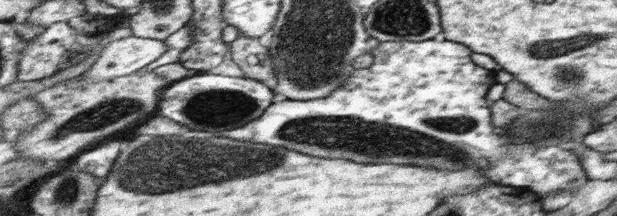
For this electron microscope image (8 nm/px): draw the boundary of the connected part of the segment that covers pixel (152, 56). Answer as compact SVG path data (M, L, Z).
M131 35L111 41L97 63L82 74L83 80L87 80L87 84L95 84L129 76L157 60L165 53L165 49L169 49L166 42L155 38L139 38Z

